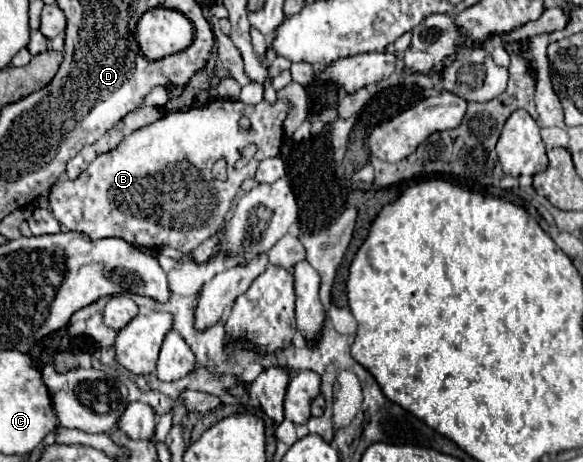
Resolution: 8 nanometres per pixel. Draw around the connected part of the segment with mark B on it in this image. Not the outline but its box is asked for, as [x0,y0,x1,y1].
[50,98,290,252]

